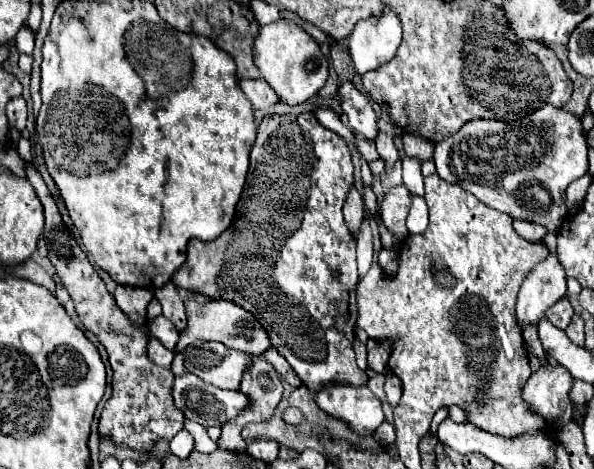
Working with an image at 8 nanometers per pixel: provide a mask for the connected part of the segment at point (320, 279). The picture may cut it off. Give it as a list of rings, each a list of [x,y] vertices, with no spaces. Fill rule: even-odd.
[[[315,113],[267,115],[259,123],[257,141],[251,149],[251,167],[243,195],[237,203],[237,215],[229,229],[215,241],[191,239],[187,261],[173,273],[177,287],[197,291],[209,299],[229,299],[251,311],[269,333],[271,345],[281,351],[303,385],[317,393],[329,383],[367,385],[369,377],[355,363],[353,339],[357,329],[357,241],[347,229],[341,207],[353,187],[351,151],[343,137],[325,129]]]

